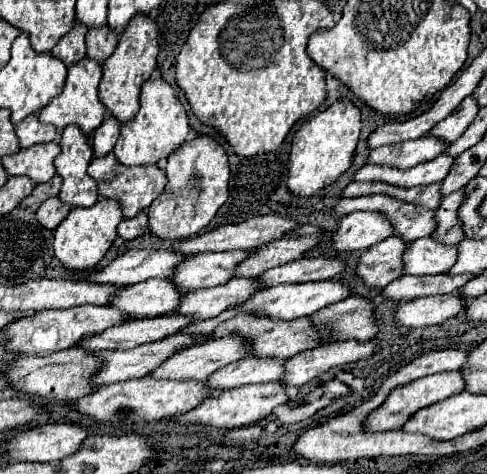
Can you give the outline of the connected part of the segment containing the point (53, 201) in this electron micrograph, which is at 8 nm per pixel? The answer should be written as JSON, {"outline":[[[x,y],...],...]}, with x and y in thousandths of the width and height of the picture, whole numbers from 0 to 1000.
{"outline":[[[113,414],[113,418],[101,418],[97,426],[88,426],[88,430],[80,435],[80,443],[76,443],[76,464],[84,464],[84,473],[88,473],[92,481],[113,485],[113,481],[125,473],[129,456],[142,451],[142,443],[146,443],[146,435],[142,435],[142,430],[129,430],[129,426]]]}

